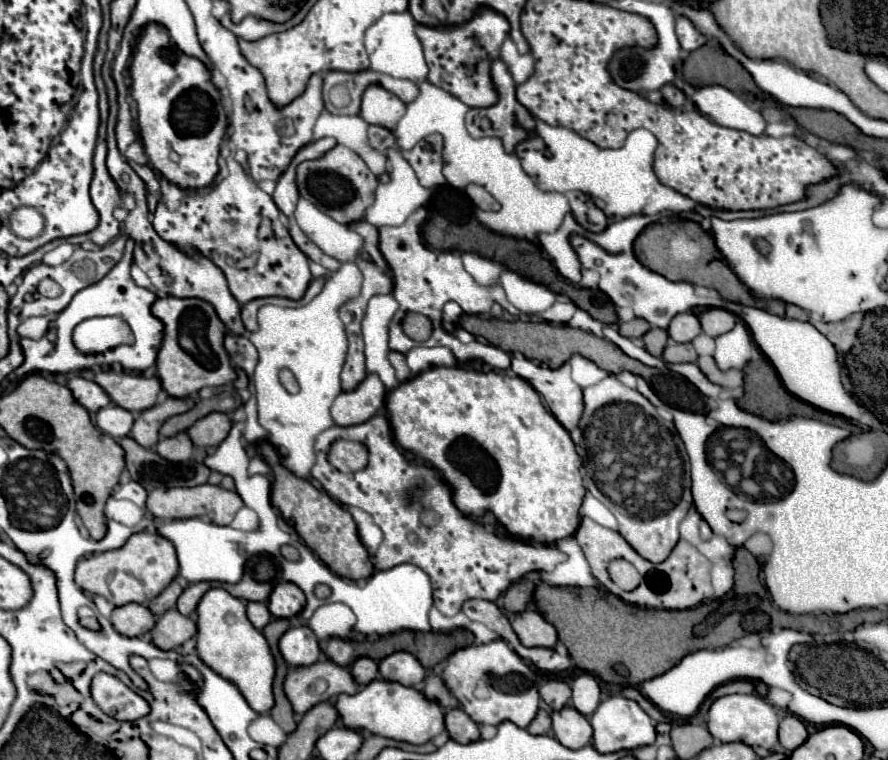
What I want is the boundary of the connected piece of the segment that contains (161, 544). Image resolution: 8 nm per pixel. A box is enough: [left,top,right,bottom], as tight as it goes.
[74,531,178,607]

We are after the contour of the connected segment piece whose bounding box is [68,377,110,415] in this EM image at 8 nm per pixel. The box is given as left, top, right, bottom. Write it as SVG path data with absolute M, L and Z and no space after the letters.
M72 377L68 381L68 389L72 389L76 401L88 409L90 415L94 415L98 409L110 405L108 393L94 381L88 381L84 377Z

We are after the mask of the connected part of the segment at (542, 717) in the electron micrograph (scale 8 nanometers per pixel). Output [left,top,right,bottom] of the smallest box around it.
[528,709,552,735]

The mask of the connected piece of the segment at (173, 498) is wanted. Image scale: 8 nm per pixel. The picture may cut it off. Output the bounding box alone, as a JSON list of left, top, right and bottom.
[146,485,244,525]

